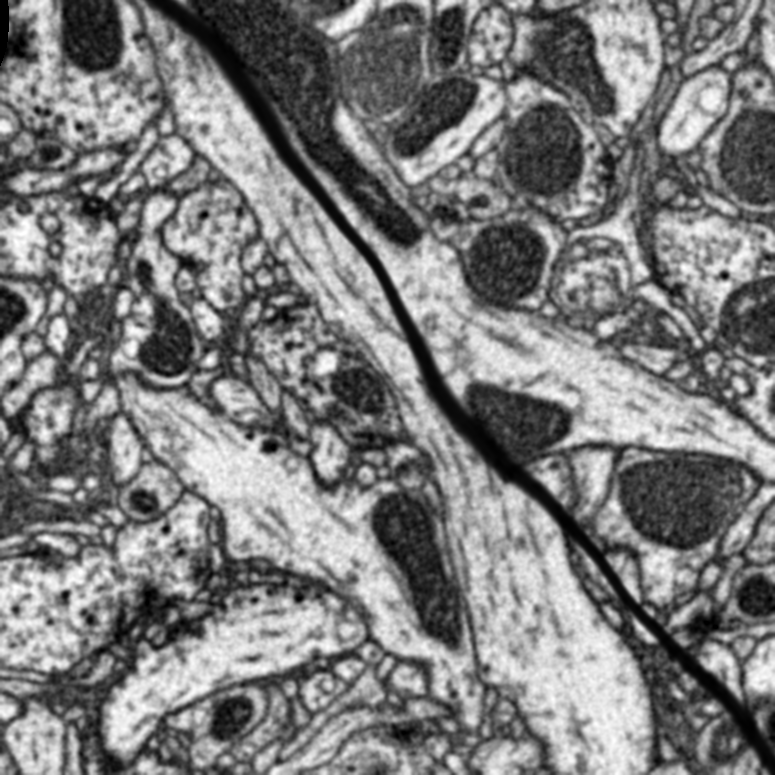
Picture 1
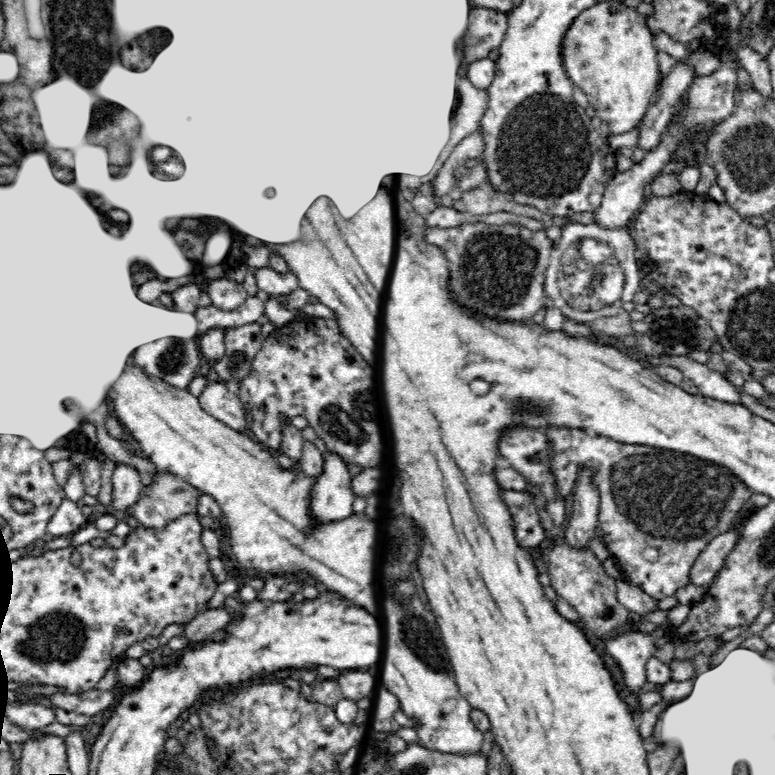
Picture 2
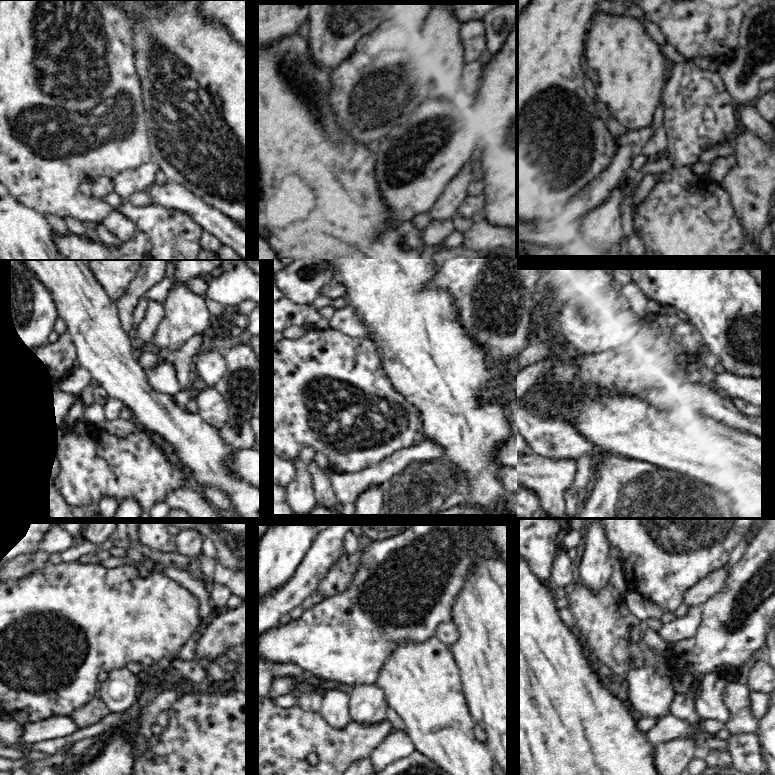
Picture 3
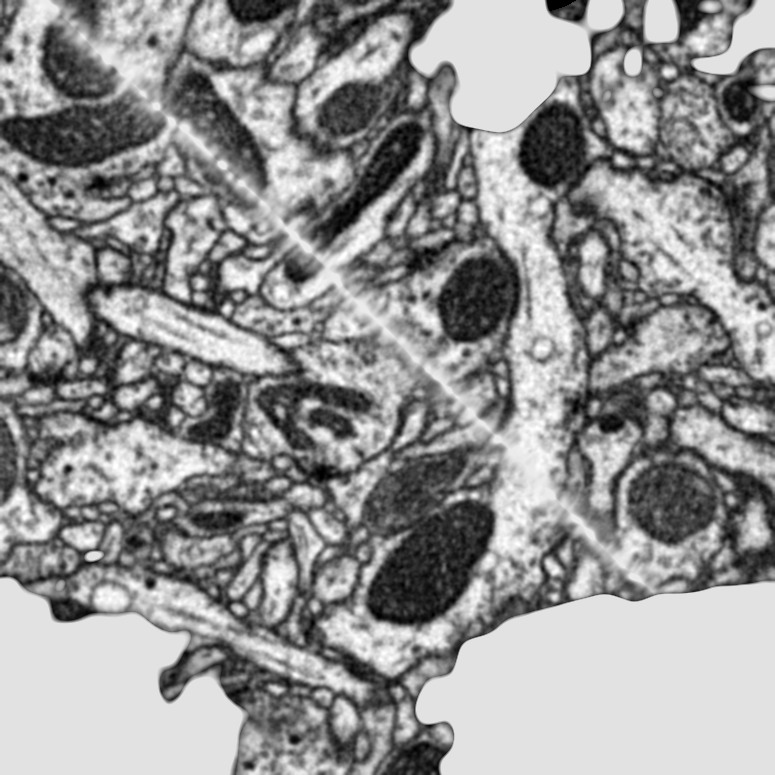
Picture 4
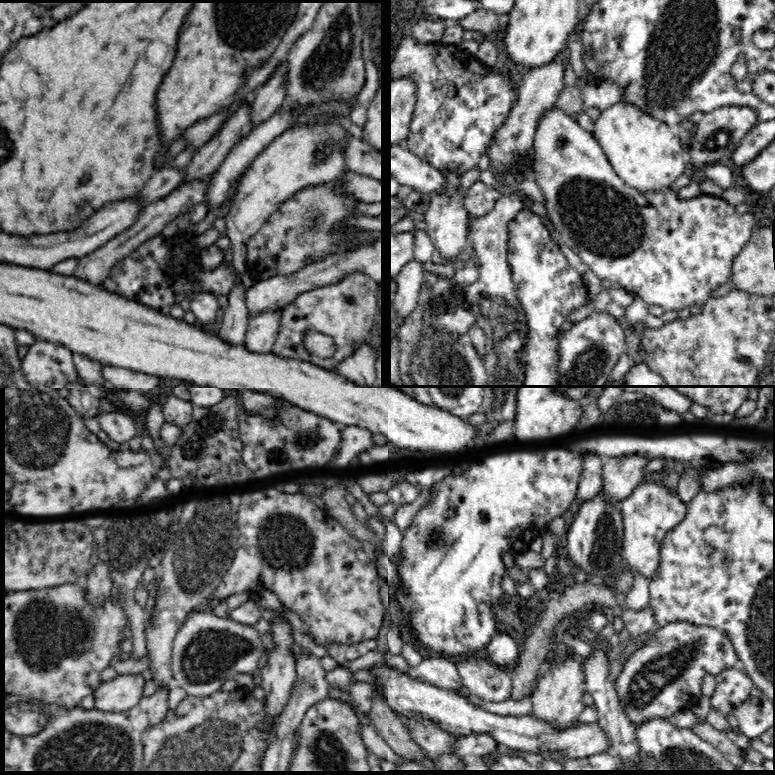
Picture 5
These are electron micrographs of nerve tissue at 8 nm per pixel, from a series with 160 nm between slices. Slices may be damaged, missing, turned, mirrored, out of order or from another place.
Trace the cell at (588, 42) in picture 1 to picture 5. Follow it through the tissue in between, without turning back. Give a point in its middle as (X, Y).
(642, 151)

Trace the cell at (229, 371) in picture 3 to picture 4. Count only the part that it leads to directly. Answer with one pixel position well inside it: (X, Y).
(221, 425)

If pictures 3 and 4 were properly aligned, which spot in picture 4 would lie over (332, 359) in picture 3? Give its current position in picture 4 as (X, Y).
(316, 359)

